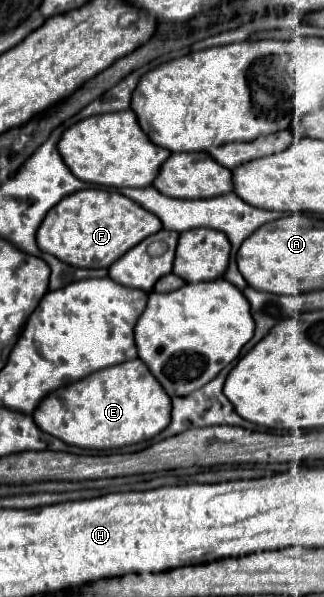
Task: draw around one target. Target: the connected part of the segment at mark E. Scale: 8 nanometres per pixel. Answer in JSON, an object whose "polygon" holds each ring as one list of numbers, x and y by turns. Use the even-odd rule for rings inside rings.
{"polygon":[[133,359,91,373,71,385,55,389,43,397,43,405,33,411,33,421,45,433,67,445,109,451,135,445,159,435,171,421,171,399,151,377,143,361]]}

